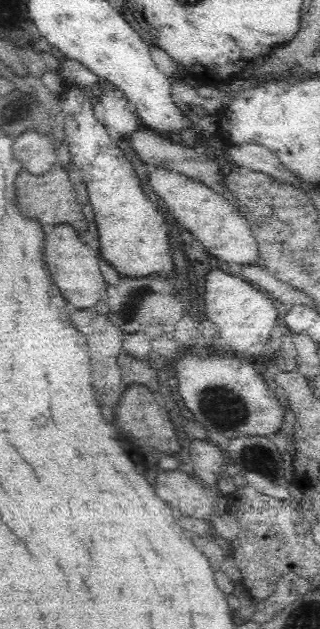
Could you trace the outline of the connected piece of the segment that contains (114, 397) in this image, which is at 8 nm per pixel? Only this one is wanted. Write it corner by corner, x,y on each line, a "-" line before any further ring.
94,308
77,309
69,316
70,321
87,337
91,359
91,386
98,397
100,407
102,407
102,415
108,421
114,421
114,411
116,411
120,395
124,393
126,387
122,381
120,366
117,364
117,359
123,350
125,334
118,331
118,328
107,318
106,314
100,314

